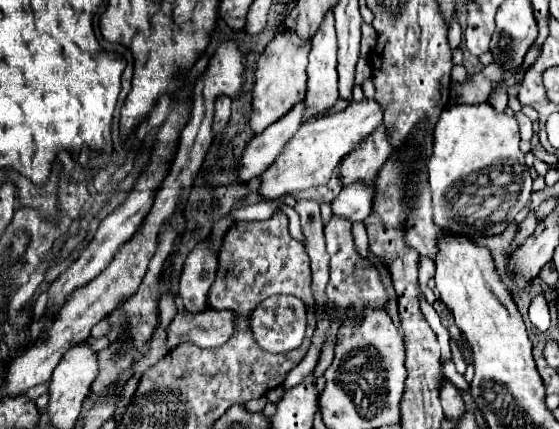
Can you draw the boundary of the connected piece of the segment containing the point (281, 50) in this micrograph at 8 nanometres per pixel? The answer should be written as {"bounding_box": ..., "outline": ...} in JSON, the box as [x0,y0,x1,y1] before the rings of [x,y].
{"bounding_box":[250,33,310,135],"outline":[[[276,33],[266,51],[258,59],[256,85],[252,89],[252,115],[250,127],[258,135],[284,113],[288,113],[306,95],[306,67],[308,67],[310,43],[302,41],[296,33]]]}

